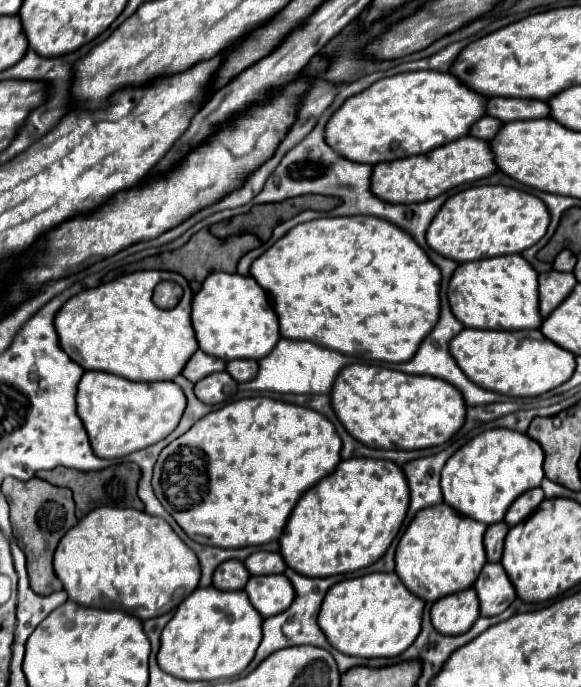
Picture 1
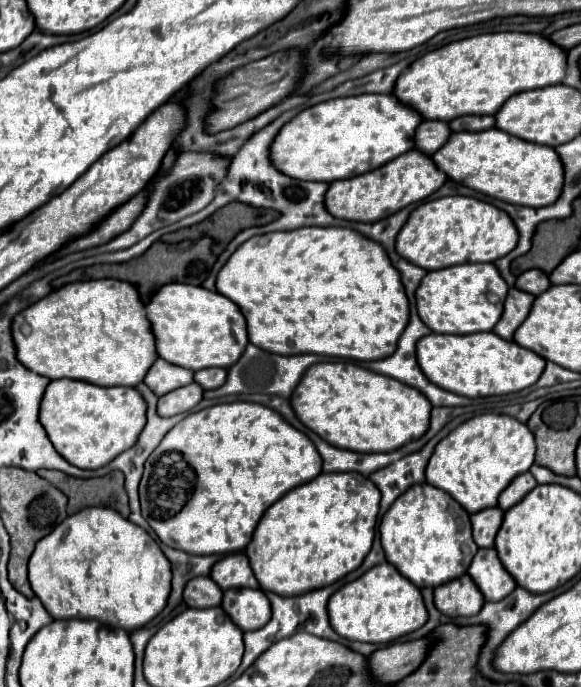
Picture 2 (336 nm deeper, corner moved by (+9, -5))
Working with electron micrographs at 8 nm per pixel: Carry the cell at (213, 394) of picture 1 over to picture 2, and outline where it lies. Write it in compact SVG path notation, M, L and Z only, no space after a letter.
M190 383L186 387L174 389L174 391L160 397L158 415L172 417L178 413L186 413L202 401L202 395L204 395L204 389L198 383Z

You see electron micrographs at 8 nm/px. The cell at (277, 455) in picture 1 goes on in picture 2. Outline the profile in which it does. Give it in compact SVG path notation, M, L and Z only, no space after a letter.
M222 403L184 417L166 433L148 457L140 481L142 515L168 547L192 555L224 555L242 551L264 511L292 487L312 481L322 471L322 457L306 433L294 429L280 413L260 403Z

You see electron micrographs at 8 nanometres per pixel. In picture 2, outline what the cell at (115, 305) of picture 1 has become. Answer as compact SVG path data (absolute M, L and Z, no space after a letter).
M90 279L64 285L52 291L48 297L40 299L26 311L14 317L12 337L16 341L18 359L24 367L40 373L48 379L82 379L92 385L124 385L136 387L144 381L148 367L152 367L156 353L156 337L152 333L152 323L148 319L146 305L140 299L138 289L128 281L118 279Z

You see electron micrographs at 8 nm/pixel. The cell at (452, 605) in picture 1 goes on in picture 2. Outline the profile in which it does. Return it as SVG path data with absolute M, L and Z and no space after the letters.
M462 575L434 589L434 605L446 617L472 617L482 609L484 597L472 579Z

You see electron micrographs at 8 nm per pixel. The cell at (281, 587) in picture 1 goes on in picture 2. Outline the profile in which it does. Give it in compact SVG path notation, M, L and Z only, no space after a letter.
M228 589L222 607L242 631L260 629L272 615L270 601L260 589Z

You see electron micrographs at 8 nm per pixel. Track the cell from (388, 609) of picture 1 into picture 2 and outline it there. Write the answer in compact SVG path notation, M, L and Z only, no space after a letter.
M380 563L338 589L328 601L328 615L330 625L340 637L362 643L392 643L420 629L428 619L420 589L402 577L390 563Z

